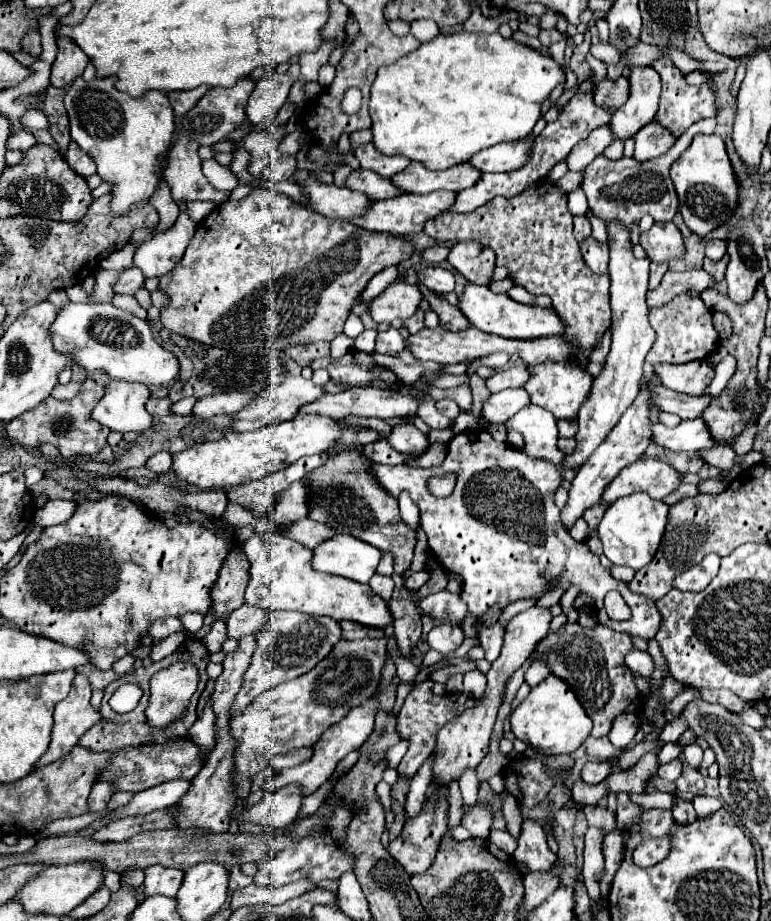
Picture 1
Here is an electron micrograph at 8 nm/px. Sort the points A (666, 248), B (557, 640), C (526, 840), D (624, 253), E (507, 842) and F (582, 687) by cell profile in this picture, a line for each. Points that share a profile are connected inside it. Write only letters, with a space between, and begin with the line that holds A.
A
B F
C
D
E

